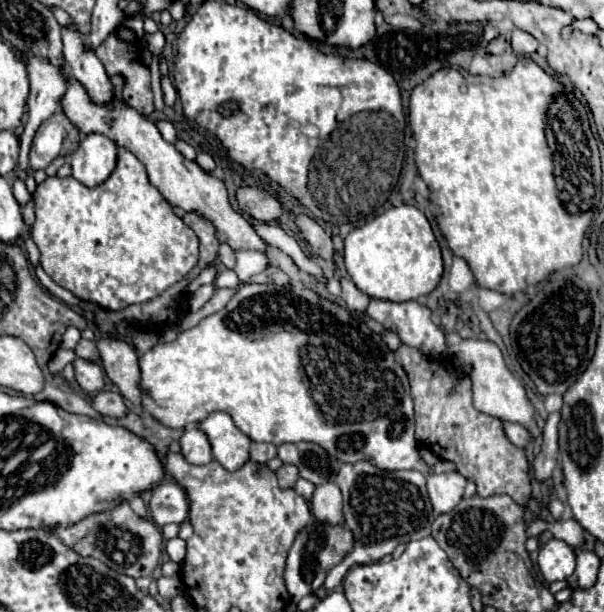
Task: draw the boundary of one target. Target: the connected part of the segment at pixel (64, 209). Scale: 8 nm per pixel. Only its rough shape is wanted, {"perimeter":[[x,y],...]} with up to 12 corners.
{"perimeter":[[124,147],[90,189],[36,187],[44,271],[108,311],[198,263],[196,233]]}

